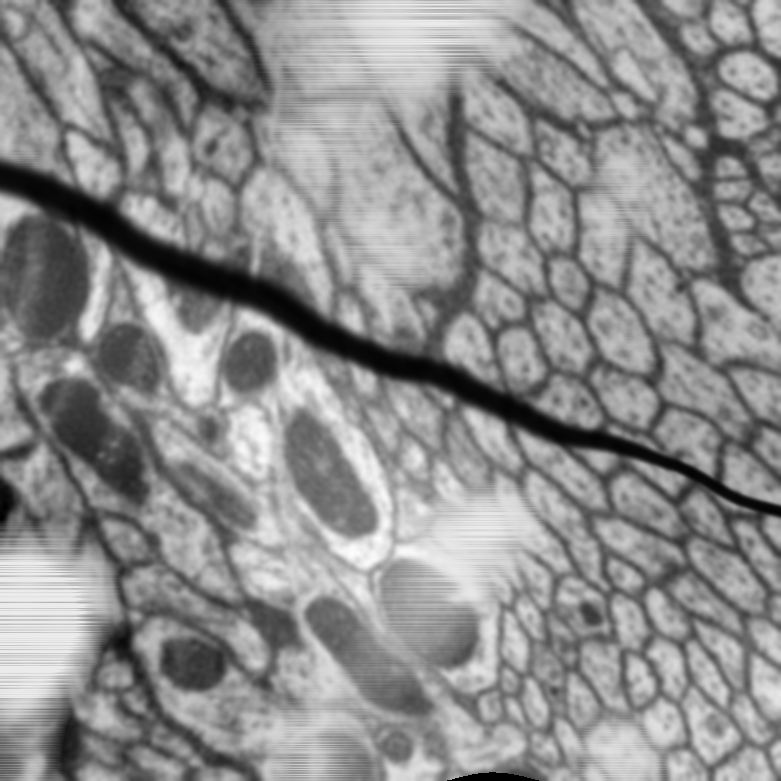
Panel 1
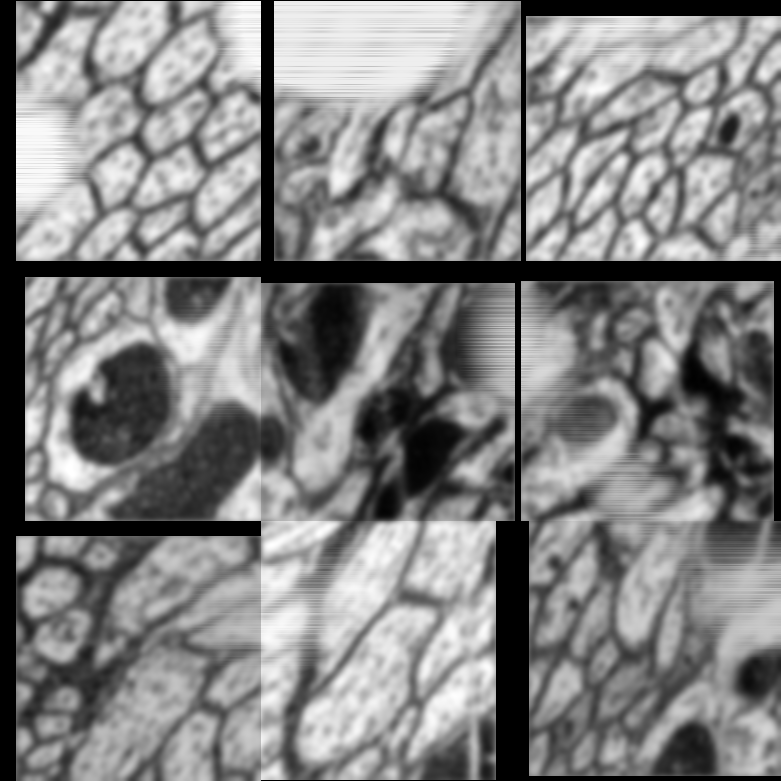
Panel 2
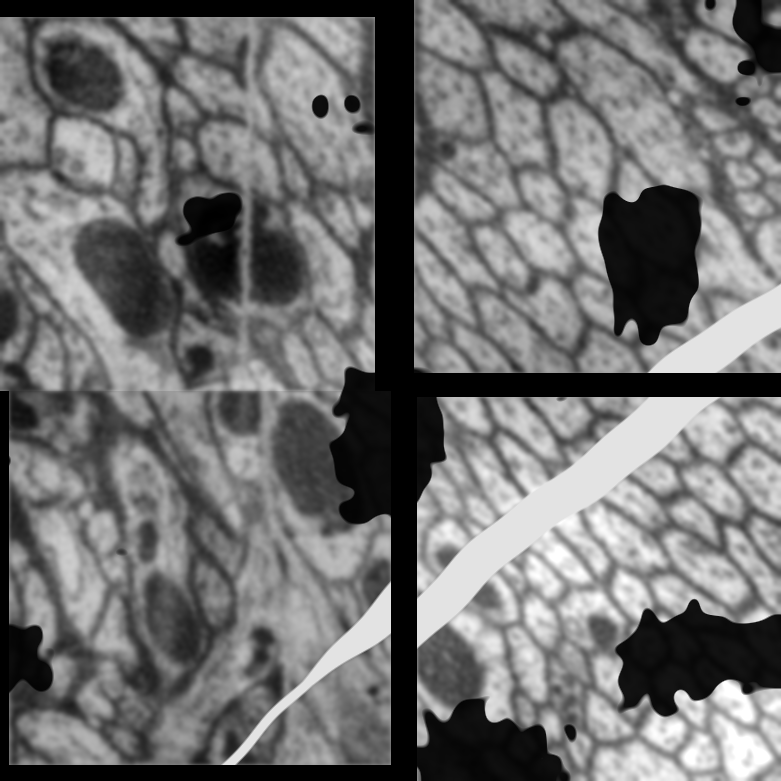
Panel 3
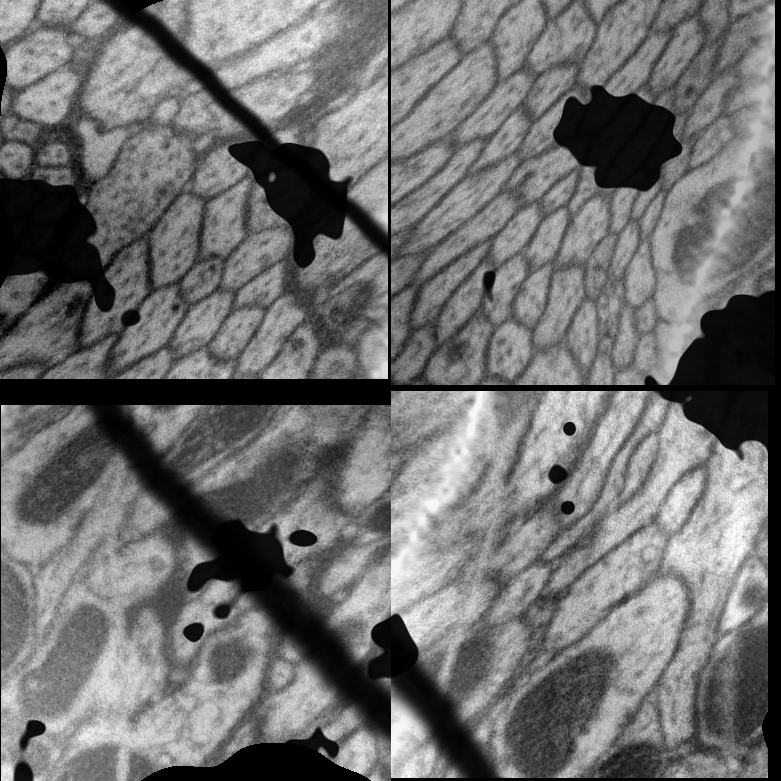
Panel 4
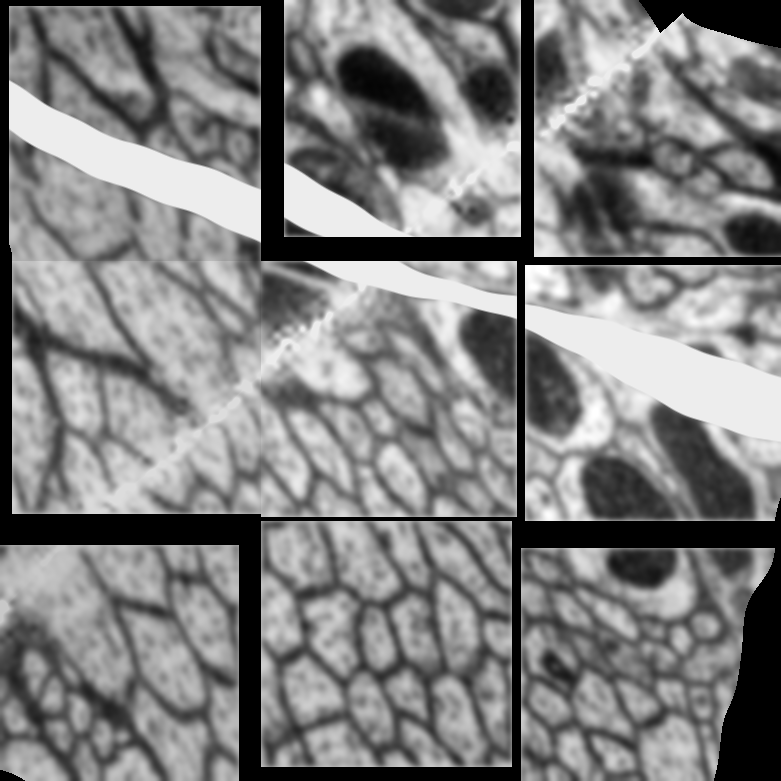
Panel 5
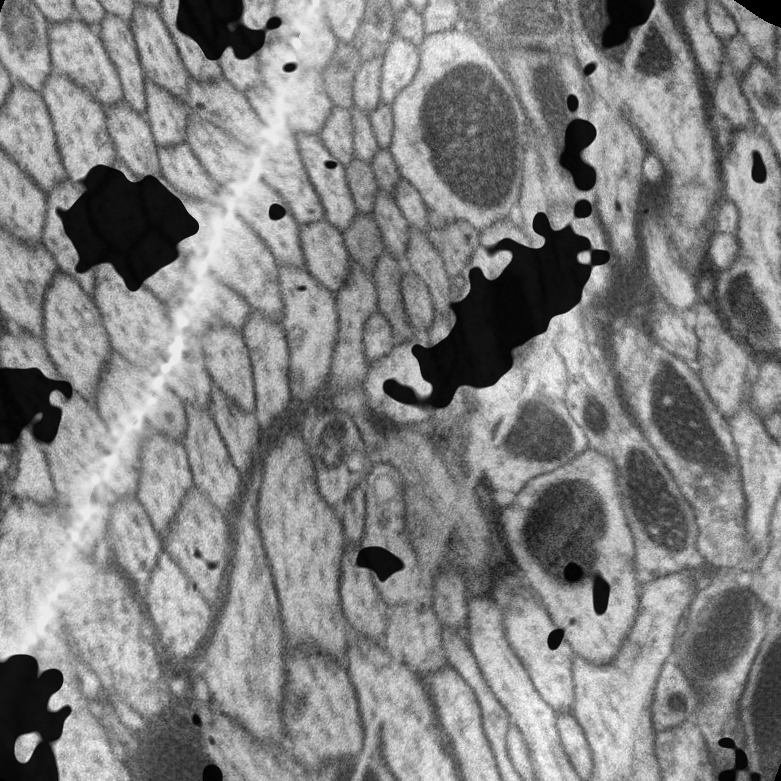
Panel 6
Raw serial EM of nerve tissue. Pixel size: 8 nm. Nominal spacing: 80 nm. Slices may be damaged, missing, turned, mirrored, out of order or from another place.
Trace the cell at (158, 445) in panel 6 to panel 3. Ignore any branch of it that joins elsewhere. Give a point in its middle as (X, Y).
(518, 129)

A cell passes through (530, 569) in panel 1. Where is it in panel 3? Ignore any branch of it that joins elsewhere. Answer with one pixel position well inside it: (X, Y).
(541, 580)

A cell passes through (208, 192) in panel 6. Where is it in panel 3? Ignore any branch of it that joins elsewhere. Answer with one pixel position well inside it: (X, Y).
(660, 478)

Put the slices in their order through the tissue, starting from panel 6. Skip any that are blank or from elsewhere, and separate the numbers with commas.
6, 4, 1, 2, 5, 3

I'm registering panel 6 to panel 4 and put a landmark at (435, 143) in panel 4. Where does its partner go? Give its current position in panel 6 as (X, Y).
(98, 110)

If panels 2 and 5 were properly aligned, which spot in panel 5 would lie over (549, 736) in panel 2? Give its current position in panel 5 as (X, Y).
(445, 507)

